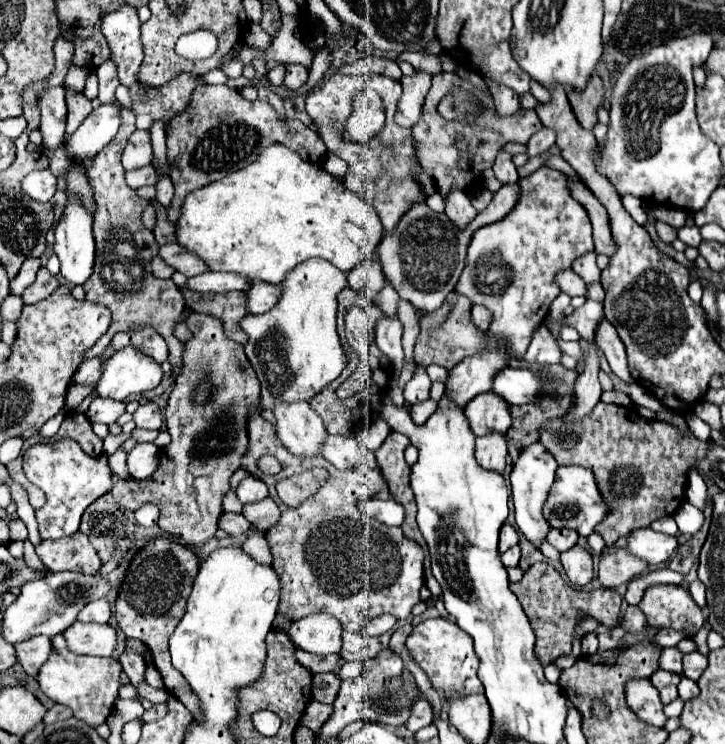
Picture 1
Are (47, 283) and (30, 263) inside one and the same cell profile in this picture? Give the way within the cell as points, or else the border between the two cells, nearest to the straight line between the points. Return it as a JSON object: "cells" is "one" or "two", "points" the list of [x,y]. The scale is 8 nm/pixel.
{"cells":"two","points":[[22,297],[23,292],[35,281],[37,272],[39,271],[39,268],[41,266]]}

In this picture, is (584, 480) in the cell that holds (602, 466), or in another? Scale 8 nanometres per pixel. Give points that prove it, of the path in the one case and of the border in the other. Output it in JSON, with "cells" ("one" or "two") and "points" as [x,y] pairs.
{"cells":"two","points":[[579,466],[590,468],[594,472],[599,490],[602,492],[608,506],[607,517],[603,520],[602,524],[596,527],[595,533]]}

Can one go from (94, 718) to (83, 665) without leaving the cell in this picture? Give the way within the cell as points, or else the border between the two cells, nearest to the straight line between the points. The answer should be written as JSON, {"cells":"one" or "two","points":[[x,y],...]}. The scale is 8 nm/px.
{"cells":"one","points":[[95,715]]}

